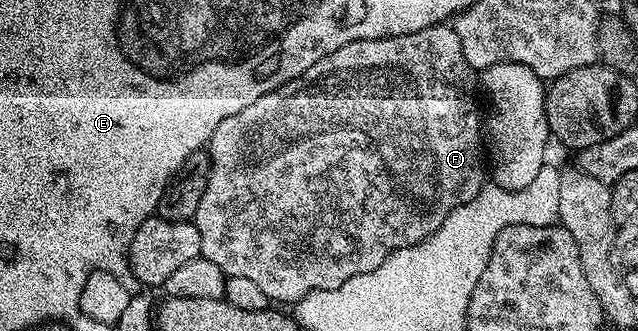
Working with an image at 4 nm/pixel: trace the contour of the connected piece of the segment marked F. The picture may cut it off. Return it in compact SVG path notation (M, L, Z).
M449 25L428 27L427 29L419 29L415 33L396 35L395 37L360 39L359 41L351 41L347 45L335 49L335 53L323 57L323 61L315 61L315 65L311 65L311 69L307 69L307 73L303 73L299 77L287 81L287 85L283 85L279 89L275 89L271 93L259 97L259 101L255 101L252 105L247 105L247 109L243 109L239 113L227 117L227 121L223 121L223 125L219 125L219 129L215 129L215 133L211 133L207 144L207 150L209 152L207 189L203 189L203 198L199 201L199 209L195 213L193 220L191 220L199 229L199 245L201 246L200 258L219 265L219 269L223 269L226 276L247 277L250 281L255 281L255 285L259 285L259 289L263 289L263 293L267 293L269 300L277 305L285 305L281 303L289 303L288 305L296 304L298 299L307 297L313 291L339 289L339 285L343 285L343 281L347 281L356 275L362 275L363 273L371 273L371 269L379 269L379 265L383 265L383 261L391 253L395 253L399 249L410 247L416 243L422 243L427 237L434 235L439 229L439 225L443 225L443 221L447 221L447 217L456 207L459 205L467 205L467 201L474 199L474 197L480 193L481 188L486 186L487 159L486 156L485 159L481 156L481 147L483 151L483 119L482 116L481 119L477 116L477 95L479 99L478 76L475 74L473 67L467 63L467 58L463 55L463 47L460 45L459 37L456 35L454 28Z

